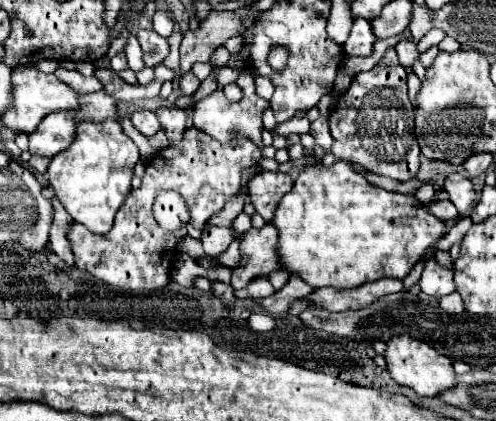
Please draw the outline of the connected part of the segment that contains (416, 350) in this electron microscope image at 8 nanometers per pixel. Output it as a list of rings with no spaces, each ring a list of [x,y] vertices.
[[[396,335],[386,345],[388,347],[384,351],[384,357],[388,363],[388,371],[398,385],[406,385],[422,397],[436,397],[438,393],[452,389],[456,385],[456,373],[452,369],[452,361],[448,357],[440,355],[428,343],[412,339],[410,335]]]

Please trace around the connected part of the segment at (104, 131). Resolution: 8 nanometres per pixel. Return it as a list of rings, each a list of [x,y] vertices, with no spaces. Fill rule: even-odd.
[[[80,121],[70,149],[52,157],[48,165],[48,183],[76,223],[82,223],[92,233],[108,233],[116,211],[132,189],[130,181],[138,161],[138,147],[124,135],[118,121]]]

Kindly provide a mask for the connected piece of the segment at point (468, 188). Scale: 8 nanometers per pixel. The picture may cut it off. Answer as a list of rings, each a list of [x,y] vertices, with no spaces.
[[[452,173],[444,179],[444,191],[448,193],[448,199],[456,205],[456,209],[462,213],[470,211],[476,199],[476,191],[472,187],[472,181],[460,173]]]

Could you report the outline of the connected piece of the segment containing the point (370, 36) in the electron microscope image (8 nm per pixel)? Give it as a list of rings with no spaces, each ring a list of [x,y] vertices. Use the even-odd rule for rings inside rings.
[[[354,19],[354,25],[352,25],[352,31],[350,31],[350,37],[347,38],[343,44],[345,55],[347,56],[369,56],[372,51],[372,45],[374,45],[374,33],[372,33],[372,27],[366,19]]]

